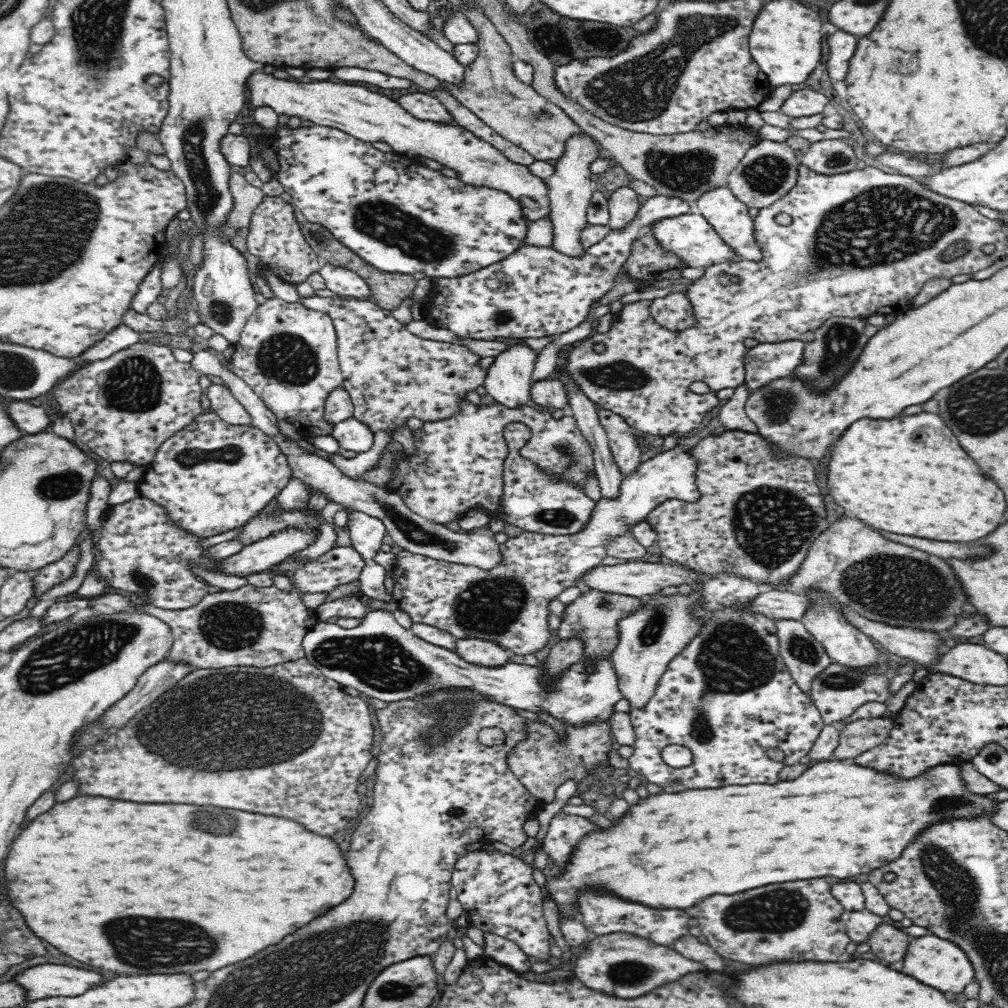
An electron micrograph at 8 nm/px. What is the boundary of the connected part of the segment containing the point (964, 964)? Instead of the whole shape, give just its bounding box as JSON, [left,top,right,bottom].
[904,935,974,994]

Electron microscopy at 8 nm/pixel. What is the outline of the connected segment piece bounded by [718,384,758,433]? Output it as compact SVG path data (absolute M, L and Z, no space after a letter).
M743 384L733 389L731 398L720 408L718 415L723 426L732 430L758 433L758 425L745 414L745 404L749 396L750 394Z

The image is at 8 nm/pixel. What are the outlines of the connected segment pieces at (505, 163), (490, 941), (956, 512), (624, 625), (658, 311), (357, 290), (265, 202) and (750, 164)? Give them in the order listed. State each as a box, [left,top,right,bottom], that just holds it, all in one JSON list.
[[246,71,551,225],[484,934,532,972],[826,412,1004,543],[611,588,707,708],[650,292,695,331],[320,263,372,300],[246,195,318,284],[727,139,801,209]]

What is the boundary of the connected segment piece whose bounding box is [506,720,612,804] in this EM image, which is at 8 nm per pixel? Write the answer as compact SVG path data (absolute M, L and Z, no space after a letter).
M528 720L530 736L517 745L507 756L510 770L520 779L532 795L552 804L555 790L566 779L580 780L596 762L608 763L608 753L612 749L611 726L606 722L596 722L588 726L566 724L565 742L556 740L554 729L542 723Z

